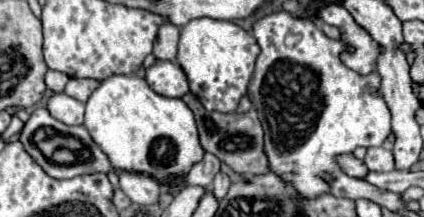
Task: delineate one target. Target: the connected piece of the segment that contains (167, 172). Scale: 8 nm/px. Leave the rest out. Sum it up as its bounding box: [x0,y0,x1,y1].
[85,75,205,185]

